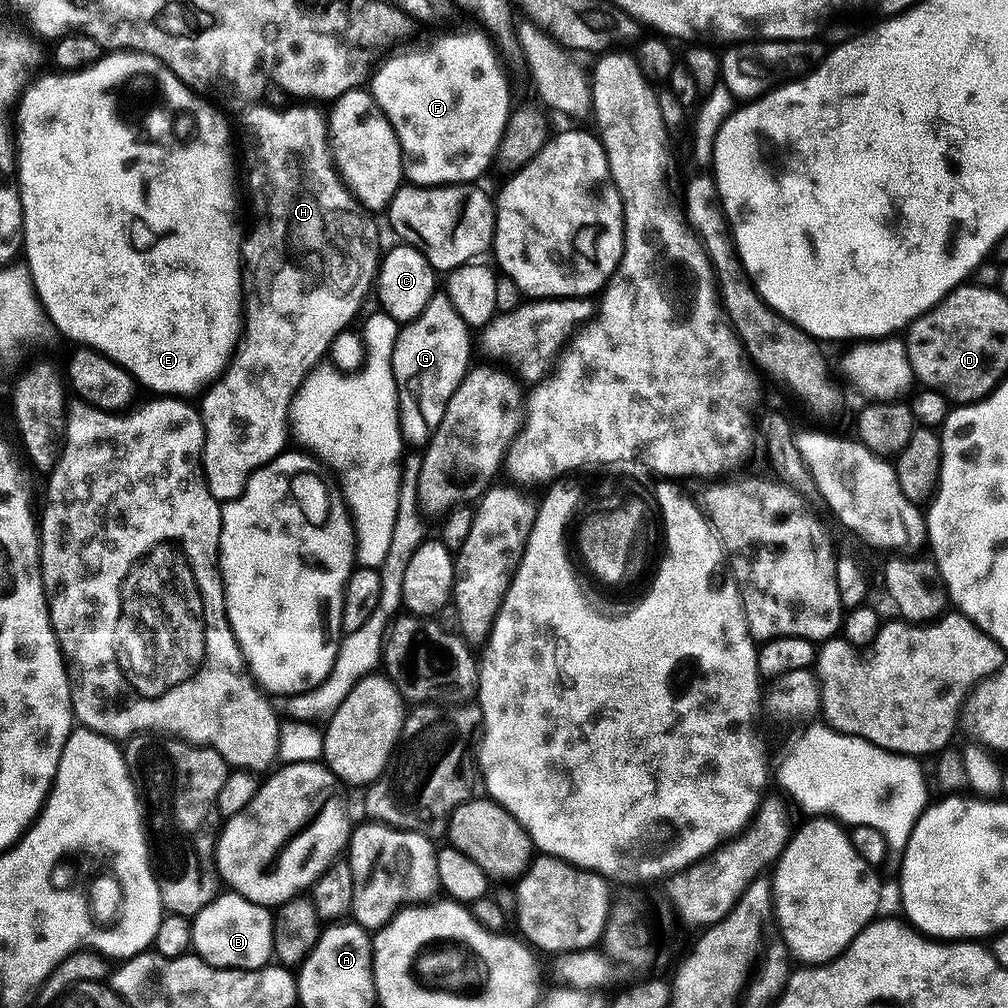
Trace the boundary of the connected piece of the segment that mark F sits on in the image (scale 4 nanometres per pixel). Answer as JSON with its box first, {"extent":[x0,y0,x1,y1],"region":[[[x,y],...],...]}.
{"extent":[370,31,514,186],"region":[[[483,31],[478,32],[452,32],[449,36],[440,36],[433,44],[428,44],[425,48],[412,48],[409,52],[400,52],[397,56],[392,56],[389,60],[384,60],[380,64],[380,69],[373,71],[370,76],[370,91],[372,97],[376,99],[376,105],[384,111],[384,117],[390,122],[394,134],[400,143],[400,151],[404,157],[404,171],[407,179],[414,184],[425,186],[435,186],[437,184],[467,184],[479,181],[479,176],[494,164],[496,152],[499,150],[503,140],[504,131],[507,129],[508,116],[514,109],[512,102],[512,88],[508,85],[508,76],[500,69],[502,63],[498,55],[497,47]]]}

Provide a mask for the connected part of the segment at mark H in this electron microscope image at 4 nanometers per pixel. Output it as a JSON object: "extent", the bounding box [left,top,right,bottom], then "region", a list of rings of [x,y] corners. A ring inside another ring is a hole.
{"extent":[198,102,382,502],"region":[[[264,102],[255,106],[248,106],[243,109],[244,115],[244,140],[248,143],[248,164],[252,169],[248,172],[248,196],[252,199],[252,204],[256,207],[256,225],[252,228],[252,233],[247,233],[246,248],[252,251],[252,265],[247,265],[242,276],[242,331],[239,333],[239,343],[235,346],[232,354],[232,361],[225,368],[217,379],[207,385],[206,391],[199,397],[198,411],[204,420],[204,454],[202,463],[204,465],[204,477],[208,483],[210,494],[221,502],[236,500],[242,494],[250,474],[254,474],[265,464],[275,460],[281,452],[285,451],[284,444],[290,440],[290,413],[292,411],[292,400],[296,397],[304,380],[311,374],[312,369],[317,367],[329,355],[329,348],[332,340],[340,332],[347,329],[360,312],[360,307],[364,304],[364,299],[370,296],[374,288],[376,270],[382,255],[379,246],[376,228],[368,225],[370,213],[351,191],[346,187],[334,159],[328,137],[328,122],[325,113],[319,112],[316,108],[307,108],[307,103],[296,102],[293,108],[267,108]]]}

